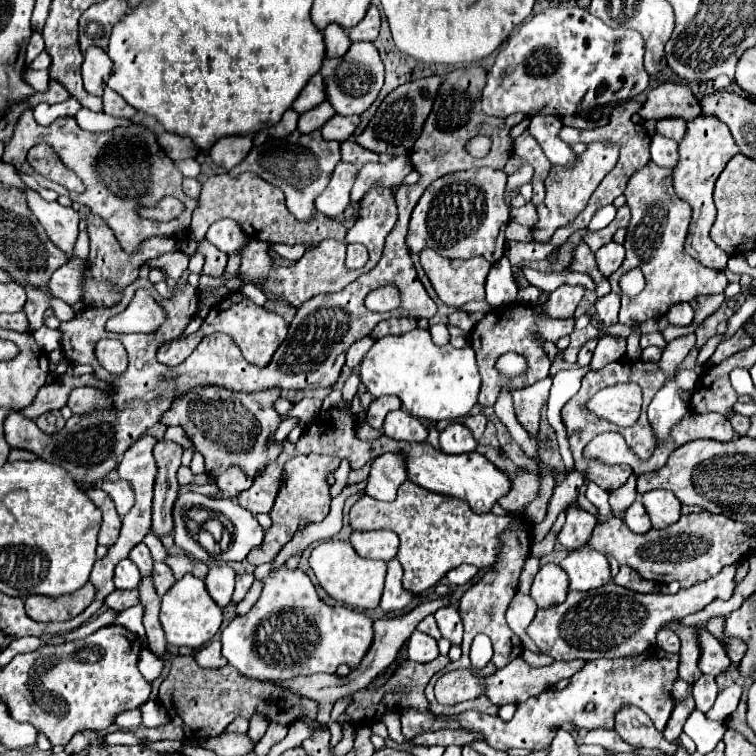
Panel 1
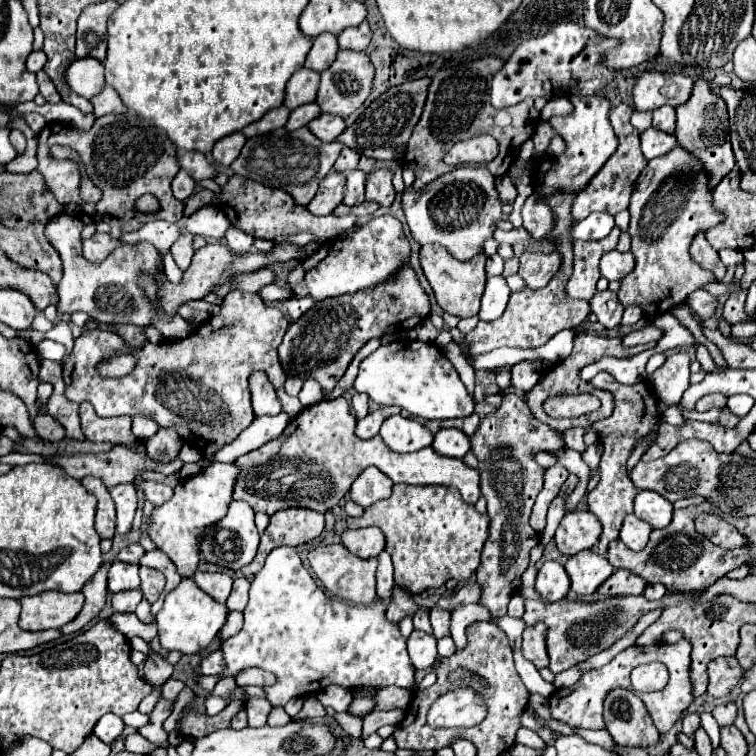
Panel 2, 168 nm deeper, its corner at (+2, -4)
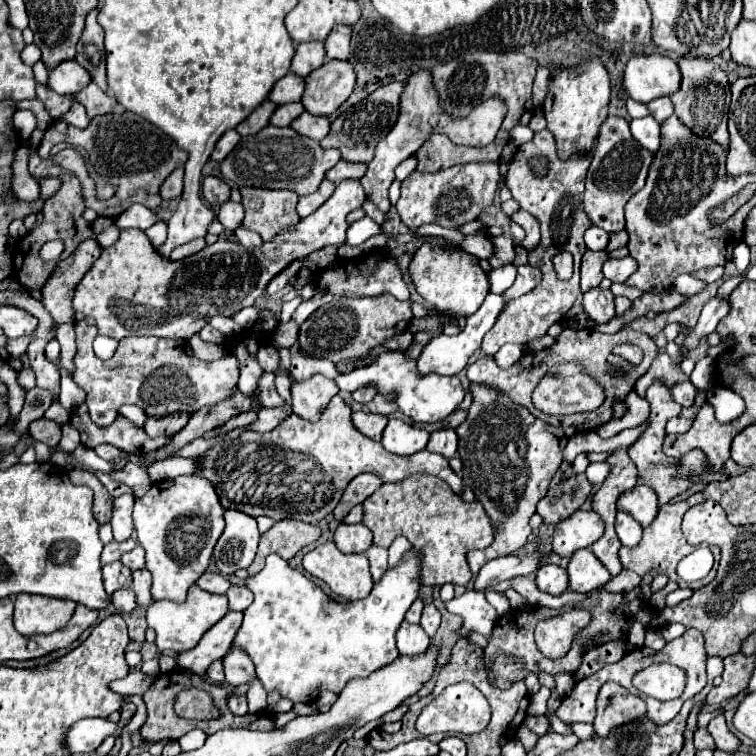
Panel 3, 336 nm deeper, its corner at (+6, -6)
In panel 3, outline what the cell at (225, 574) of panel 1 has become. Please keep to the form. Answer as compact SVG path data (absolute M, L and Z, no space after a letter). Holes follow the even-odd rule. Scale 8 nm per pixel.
M204 573L198 581L196 581L196 585L200 587L200 589L204 589L204 591L208 591L208 593L226 593L228 589L230 589L230 581L226 579L226 577L222 577L220 573Z

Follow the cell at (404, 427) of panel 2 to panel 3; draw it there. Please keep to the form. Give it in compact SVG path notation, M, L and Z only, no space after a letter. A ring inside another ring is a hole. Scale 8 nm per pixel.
M392 417L384 429L382 445L394 455L412 455L426 447L428 437L430 437L428 431Z

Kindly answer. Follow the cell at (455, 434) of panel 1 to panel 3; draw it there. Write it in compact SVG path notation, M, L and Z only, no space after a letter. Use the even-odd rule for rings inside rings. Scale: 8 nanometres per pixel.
M438 429L434 433L430 433L430 441L428 441L428 451L438 453L446 459L454 457L458 451L458 435L454 429Z

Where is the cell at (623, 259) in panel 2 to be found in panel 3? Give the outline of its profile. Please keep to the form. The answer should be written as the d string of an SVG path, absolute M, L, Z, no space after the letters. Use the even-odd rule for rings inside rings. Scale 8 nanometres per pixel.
M628 255L628 257L622 257L622 259L608 259L602 267L604 271L604 277L614 281L614 283L624 283L624 279L628 279L634 271L636 271L636 261Z

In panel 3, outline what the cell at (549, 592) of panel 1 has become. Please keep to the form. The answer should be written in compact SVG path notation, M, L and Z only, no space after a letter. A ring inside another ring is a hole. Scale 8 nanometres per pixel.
M542 565L536 571L536 585L550 595L562 595L568 589L568 575L558 565Z

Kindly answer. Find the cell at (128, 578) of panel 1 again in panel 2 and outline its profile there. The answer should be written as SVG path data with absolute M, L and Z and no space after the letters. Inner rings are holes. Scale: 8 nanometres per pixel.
M114 561L108 569L108 589L112 593L126 591L126 589L136 589L140 585L138 577L138 565L132 563L120 563Z

